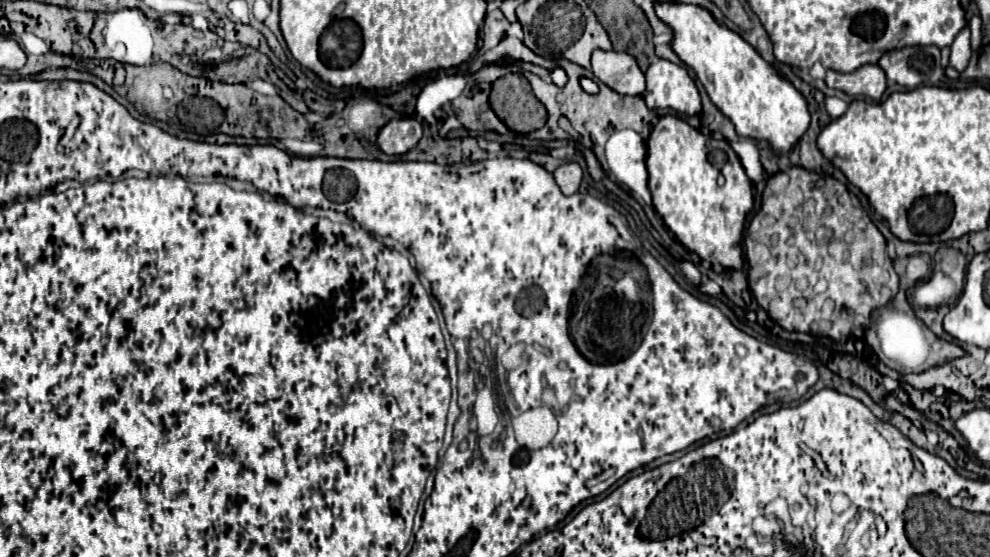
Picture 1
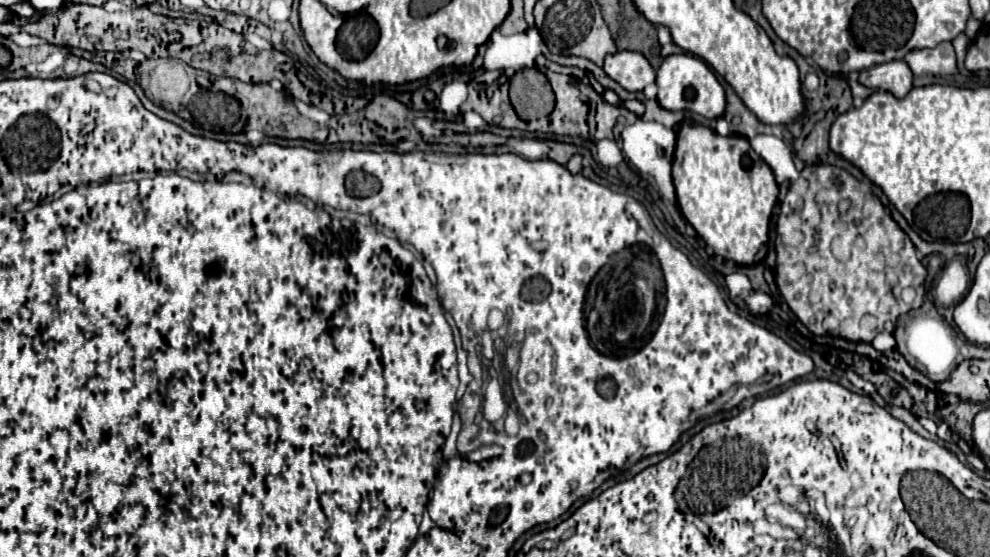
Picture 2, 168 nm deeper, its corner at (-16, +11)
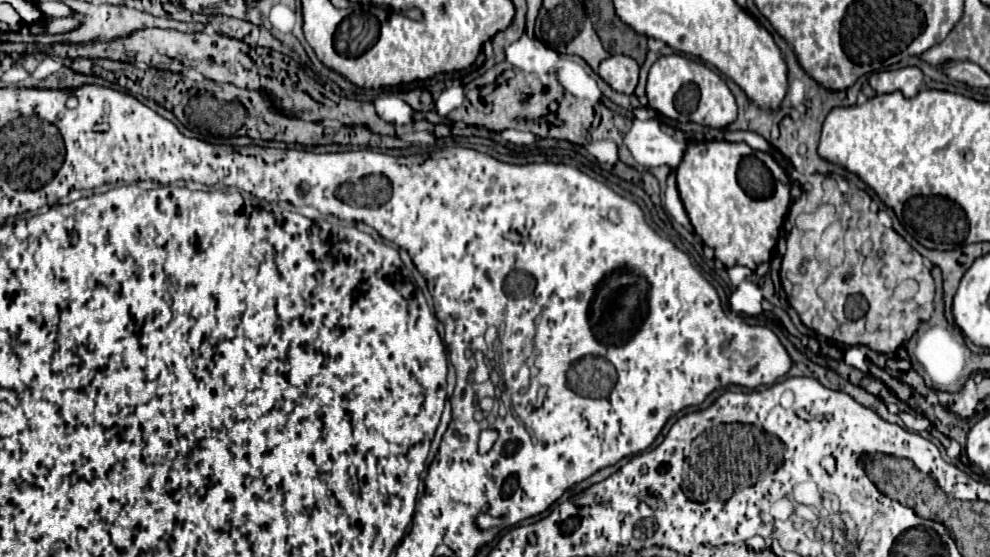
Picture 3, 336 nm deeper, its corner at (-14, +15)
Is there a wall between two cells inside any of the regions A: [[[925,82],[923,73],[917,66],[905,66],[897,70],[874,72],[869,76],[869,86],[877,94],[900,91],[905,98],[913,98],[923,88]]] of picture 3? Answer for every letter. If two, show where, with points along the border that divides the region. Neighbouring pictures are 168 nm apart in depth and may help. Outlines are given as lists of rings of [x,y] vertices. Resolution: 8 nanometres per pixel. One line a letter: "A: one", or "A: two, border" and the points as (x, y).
A: one

